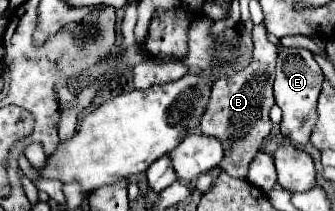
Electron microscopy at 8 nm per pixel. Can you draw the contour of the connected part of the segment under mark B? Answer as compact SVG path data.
M264 21L254 25L252 29L254 39L254 59L248 67L240 69L236 75L230 73L226 77L220 77L212 87L210 105L202 117L202 133L218 137L226 147L226 159L220 163L220 169L234 177L246 177L248 165L254 159L254 155L260 151L264 137L272 129L270 121L270 109L276 103L274 91L272 91L272 71L276 65L278 49L268 39L268 31Z

